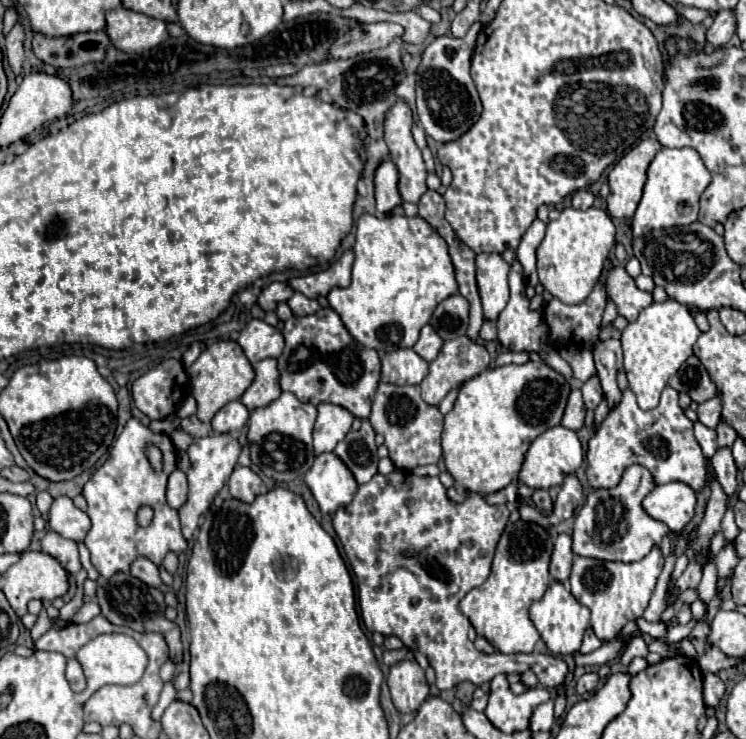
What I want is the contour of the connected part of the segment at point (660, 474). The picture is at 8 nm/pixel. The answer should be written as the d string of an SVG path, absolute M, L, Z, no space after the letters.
M670 386L664 388L658 408L650 412L640 410L640 406L636 404L636 396L630 388L624 390L622 402L612 412L608 412L600 428L596 428L596 432L592 434L586 460L586 476L592 490L614 488L620 480L620 474L630 464L640 464L648 468L654 484L678 480L688 484L696 492L706 486L706 458L694 438L694 422L686 418L684 410L678 406L678 392Z

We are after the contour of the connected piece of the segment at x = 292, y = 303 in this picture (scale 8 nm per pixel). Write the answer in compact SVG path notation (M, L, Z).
M300 292L292 294L292 298L288 300L288 306L292 308L294 316L310 316L310 314L314 314L314 312L320 310L320 306L318 306L316 300L310 300L304 294L300 294Z

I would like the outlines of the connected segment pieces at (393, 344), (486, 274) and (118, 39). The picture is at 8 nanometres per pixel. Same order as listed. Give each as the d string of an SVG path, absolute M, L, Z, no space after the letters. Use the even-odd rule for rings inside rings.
M362 214L358 218L356 244L354 244L354 266L352 284L348 288L334 288L328 294L328 304L338 312L344 328L350 336L366 348L374 348L380 356L400 348L410 348L416 344L420 328L428 324L434 308L448 296L458 292L454 266L448 256L448 246L438 232L430 228L420 216L372 216Z
M500 254L476 256L476 282L482 298L482 310L486 320L498 320L498 314L506 308L508 300L508 272L510 264Z
M122 6L106 12L104 32L110 36L110 44L118 50L150 50L168 40L166 24L162 20Z

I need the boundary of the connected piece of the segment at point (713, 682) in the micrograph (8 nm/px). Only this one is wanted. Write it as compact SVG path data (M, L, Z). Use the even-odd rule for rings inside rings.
M716 674L704 676L704 702L706 706L716 706L724 696L724 682Z

